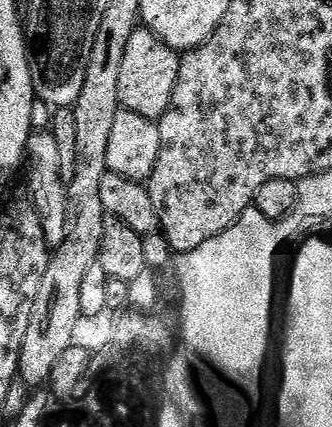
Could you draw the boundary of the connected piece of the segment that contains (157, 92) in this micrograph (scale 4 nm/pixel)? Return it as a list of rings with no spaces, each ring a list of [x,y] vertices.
[[[145,26],[135,27],[128,46],[124,46],[124,63],[120,65],[120,94],[118,103],[127,112],[135,112],[152,121],[159,121],[170,108],[172,94],[176,90],[176,78],[180,74],[180,56],[175,49],[168,47],[155,32]]]

